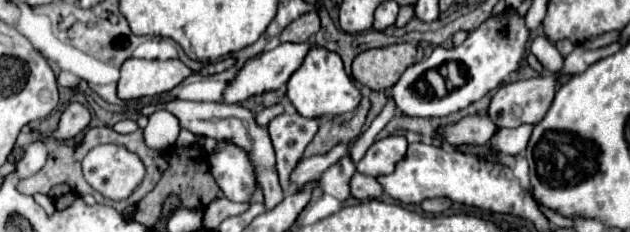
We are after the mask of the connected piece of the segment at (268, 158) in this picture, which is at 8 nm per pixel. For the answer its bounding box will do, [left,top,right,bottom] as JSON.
[141,100,283,210]

